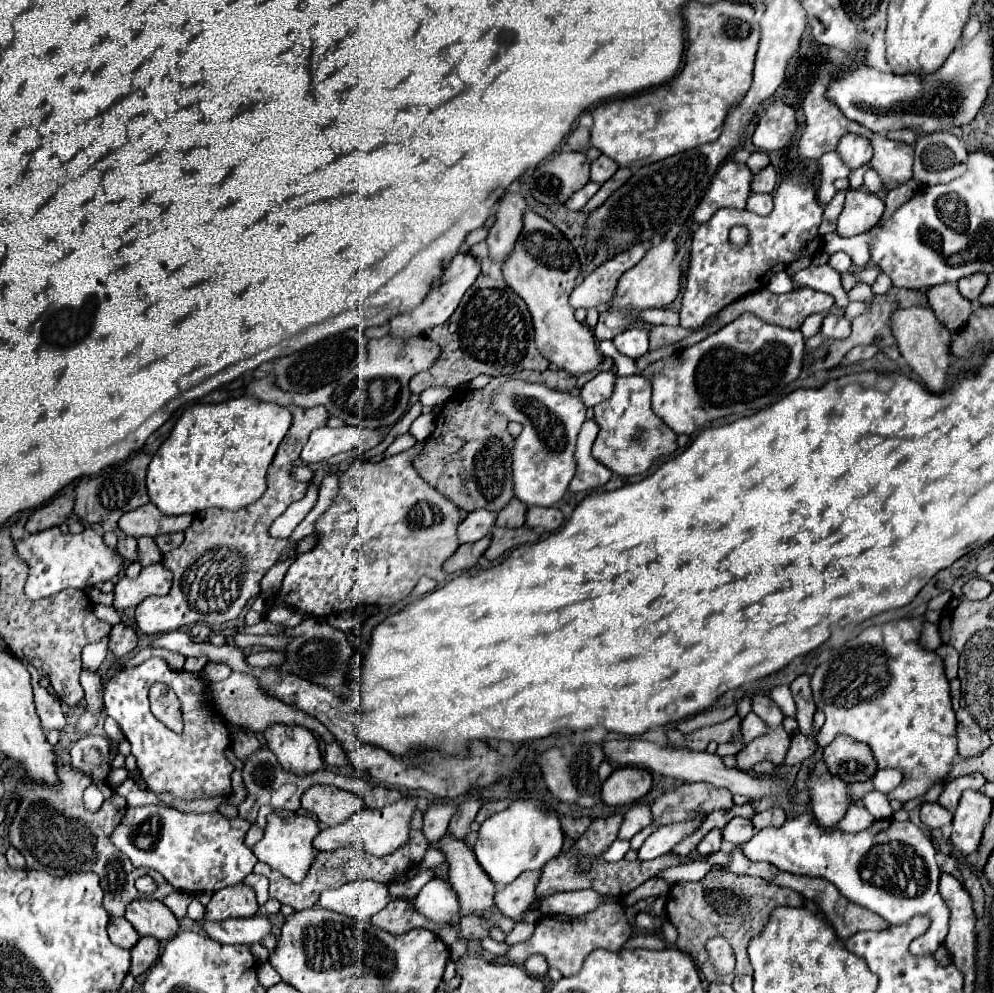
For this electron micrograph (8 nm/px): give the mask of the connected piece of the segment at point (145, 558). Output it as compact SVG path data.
M137 538L137 546L139 546L139 556L137 556L137 562L141 566L151 566L155 562L161 562L161 550L157 548L155 540L153 538Z

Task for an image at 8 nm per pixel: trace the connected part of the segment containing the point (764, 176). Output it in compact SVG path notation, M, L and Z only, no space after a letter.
M767 166L763 168L759 174L755 174L753 178L753 192L761 192L761 194L771 194L775 190L775 184L777 184L777 174L775 174L775 168L773 166Z

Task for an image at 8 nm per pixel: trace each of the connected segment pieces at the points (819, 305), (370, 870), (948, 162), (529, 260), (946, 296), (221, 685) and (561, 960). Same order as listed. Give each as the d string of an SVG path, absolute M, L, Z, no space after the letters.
M765 288L765 290L751 292L751 294L747 294L745 298L735 300L733 304L729 304L725 310L721 310L721 312L717 314L717 320L715 320L713 324L709 324L709 326L703 326L703 328L699 328L699 330L695 330L693 334L689 334L687 338L683 338L683 340L675 342L673 346L675 346L675 350L679 350L679 348L689 348L689 346L697 344L701 338L707 338L709 334L717 332L717 330L719 330L719 328L723 328L725 324L733 322L733 320L735 320L735 316L741 316L743 312L751 312L751 314L759 316L761 320L769 322L769 324L777 324L777 326L785 326L785 328L797 330L797 328L801 328L801 324L803 324L803 320L805 320L807 316L817 314L817 312L823 312L823 310L829 310L831 306L833 306L833 298L831 298L829 294L825 294L825 292L817 292L817 290L811 290L811 288L799 288L799 290L787 292L787 294L773 294L773 292L769 292L769 290Z
M415 812L413 814L413 820L411 820L411 834L409 834L409 844L401 846L397 852L389 854L389 856L383 856L383 858L377 858L377 856L369 856L367 852L361 852L357 848L345 848L345 850L333 850L329 854L317 854L305 880L295 884L291 882L289 878L285 878L281 872L269 868L269 864L265 862L257 862L255 866L255 872L257 874L263 874L269 878L269 894L271 898L279 900L281 904L289 904L293 906L295 910L307 910L311 906L317 904L319 900L319 894L327 888L339 888L351 880L359 880L359 878L369 878L369 880L377 880L377 882L389 882L393 880L393 876L401 874L401 872L407 872L409 868L417 868L421 866L421 860L429 848L429 842L425 840L425 836L421 834L421 820L423 820L423 814L421 812Z
M949 132L919 134L915 142L913 180L917 186L951 182L967 168L967 148Z
M527 210L523 220L521 236L515 244L513 254L503 264L505 282L525 300L535 326L535 342L539 352L557 368L579 376L595 370L601 364L593 332L579 324L569 306L569 294L575 288L575 278L581 270L573 244L543 216Z
M937 284L935 288L929 288L927 302L949 332L957 332L973 312L973 304L959 294L957 284Z
M233 672L227 680L221 680L221 682L213 682L209 684L209 690L211 690L211 696L213 696L213 706L223 712L229 722L237 724L237 726L243 726L243 728L249 728L253 732L261 732L265 730L267 726L271 724L277 724L277 722L283 722L287 726L291 724L299 724L299 726L305 726L307 728L307 714L297 710L297 708L291 708L289 704L285 706L281 700L277 698L269 698L265 696L261 690L259 690L259 684L257 684L257 678L253 674L241 674L241 672Z
M607 900L597 910L587 912L583 918L569 918L569 916L559 916L559 914L557 916L543 916L535 924L535 932L531 938L509 946L505 960L515 966L521 966L529 956L541 954L541 956L545 956L549 968L557 968L563 976L573 976L581 970L583 960L593 950L605 948L605 950L617 952L629 940L631 932L633 930L631 930L631 924L627 922L623 906L615 900Z

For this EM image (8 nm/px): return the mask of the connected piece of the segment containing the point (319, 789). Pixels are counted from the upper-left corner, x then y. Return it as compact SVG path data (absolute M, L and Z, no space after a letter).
M311 786L301 796L301 808L317 816L325 826L335 826L363 808L359 796L335 786Z

